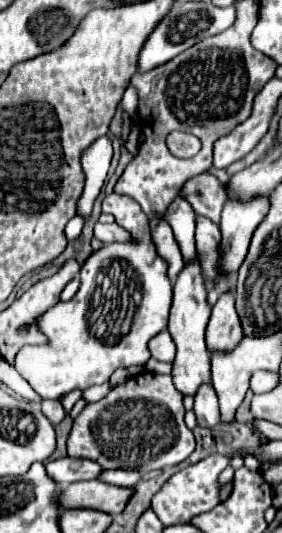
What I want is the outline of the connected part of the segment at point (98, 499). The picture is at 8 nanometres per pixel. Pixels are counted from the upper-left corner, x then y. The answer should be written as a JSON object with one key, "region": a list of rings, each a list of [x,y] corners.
{"region":[[[80,481],[72,483],[62,489],[60,503],[64,507],[84,507],[84,509],[98,509],[110,515],[122,513],[126,501],[130,501],[132,489],[128,487],[114,487],[106,485],[104,481]]]}

